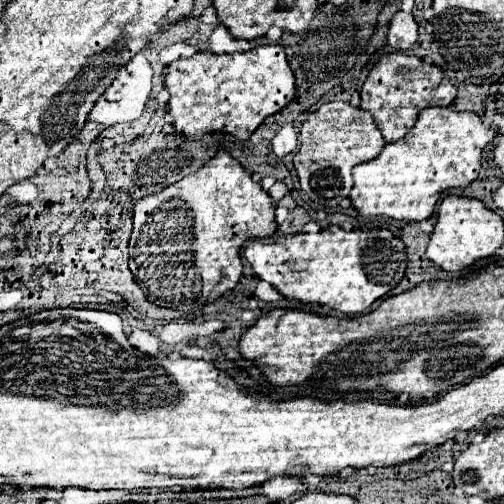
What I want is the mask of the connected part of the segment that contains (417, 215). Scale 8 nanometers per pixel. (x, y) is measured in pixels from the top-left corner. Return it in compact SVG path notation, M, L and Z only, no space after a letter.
M429 107L423 109L417 117L415 127L399 141L389 143L373 161L365 161L353 167L353 187L349 199L355 211L363 217L391 217L401 221L423 221L429 219L435 211L437 199L441 193L453 187L467 187L477 179L481 169L483 147L495 137L495 131L489 129L477 113L459 113L453 107Z

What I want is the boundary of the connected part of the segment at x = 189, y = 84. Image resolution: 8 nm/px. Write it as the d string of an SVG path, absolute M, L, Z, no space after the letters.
M261 45L233 55L197 51L189 59L173 61L167 67L165 89L171 93L167 107L177 133L201 139L209 131L223 131L245 141L267 115L295 97L295 77L281 45Z

